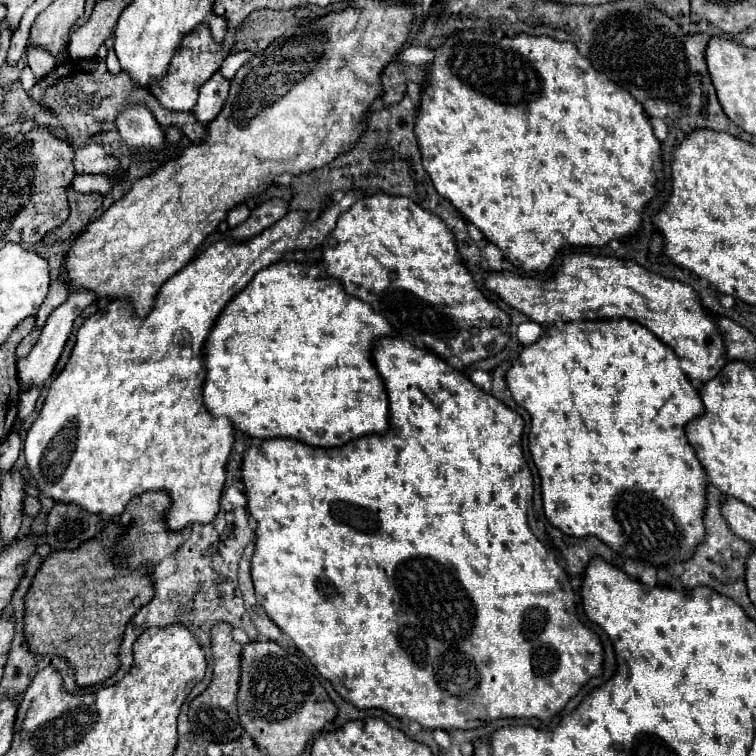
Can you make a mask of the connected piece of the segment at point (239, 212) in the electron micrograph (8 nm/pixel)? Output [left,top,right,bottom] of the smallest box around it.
[226,206,250,228]

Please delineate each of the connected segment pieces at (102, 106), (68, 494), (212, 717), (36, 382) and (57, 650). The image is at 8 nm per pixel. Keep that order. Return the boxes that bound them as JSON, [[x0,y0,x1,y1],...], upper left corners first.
[[28,58,208,146],[24,192,362,532],[190,622,242,744],[16,292,96,390],[24,524,152,686]]

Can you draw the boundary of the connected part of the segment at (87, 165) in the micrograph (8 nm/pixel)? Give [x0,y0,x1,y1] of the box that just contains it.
[72,144,118,174]

